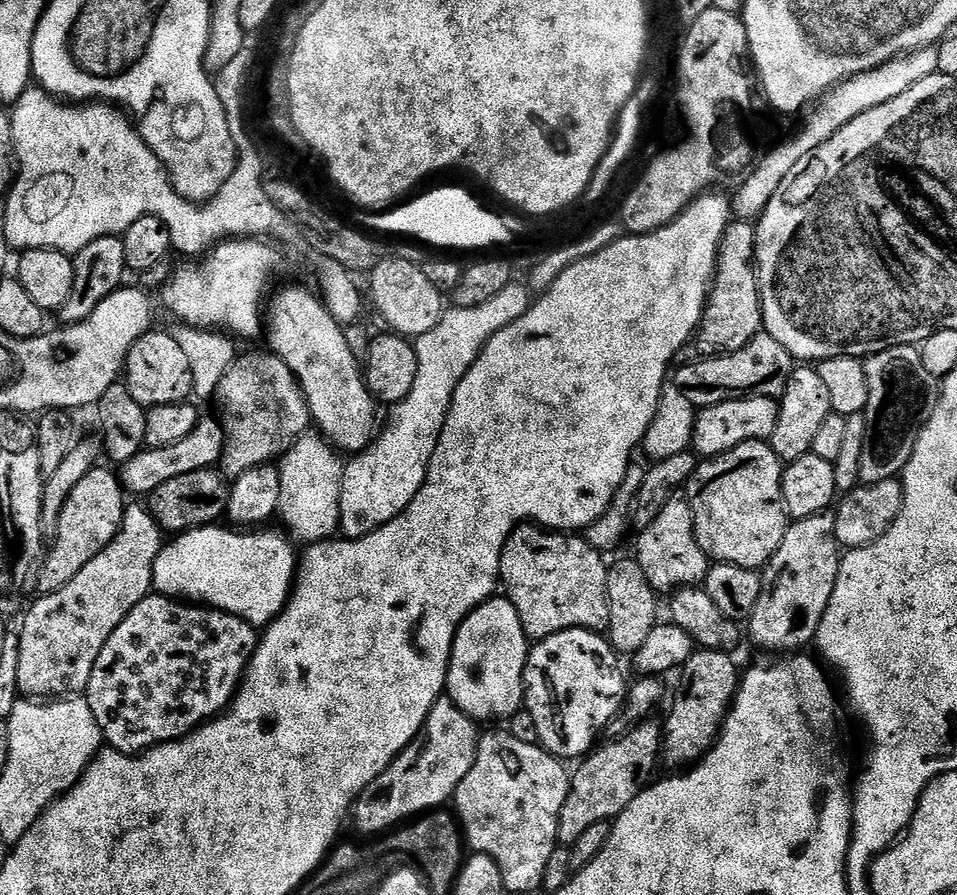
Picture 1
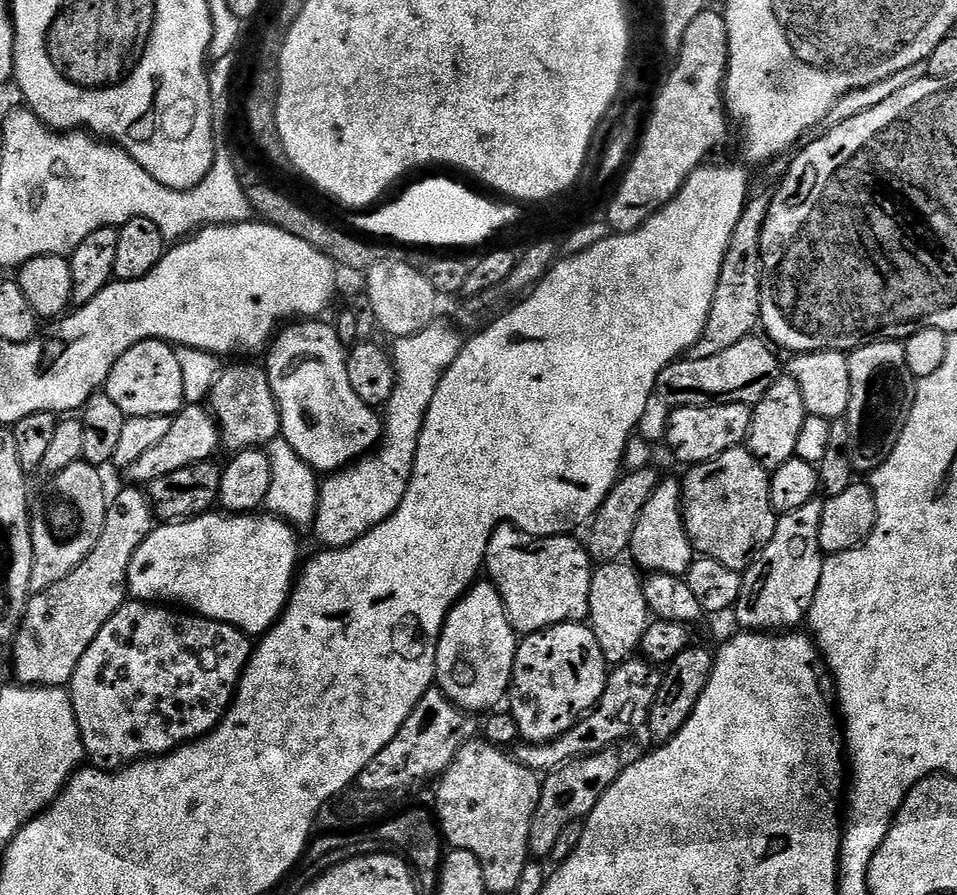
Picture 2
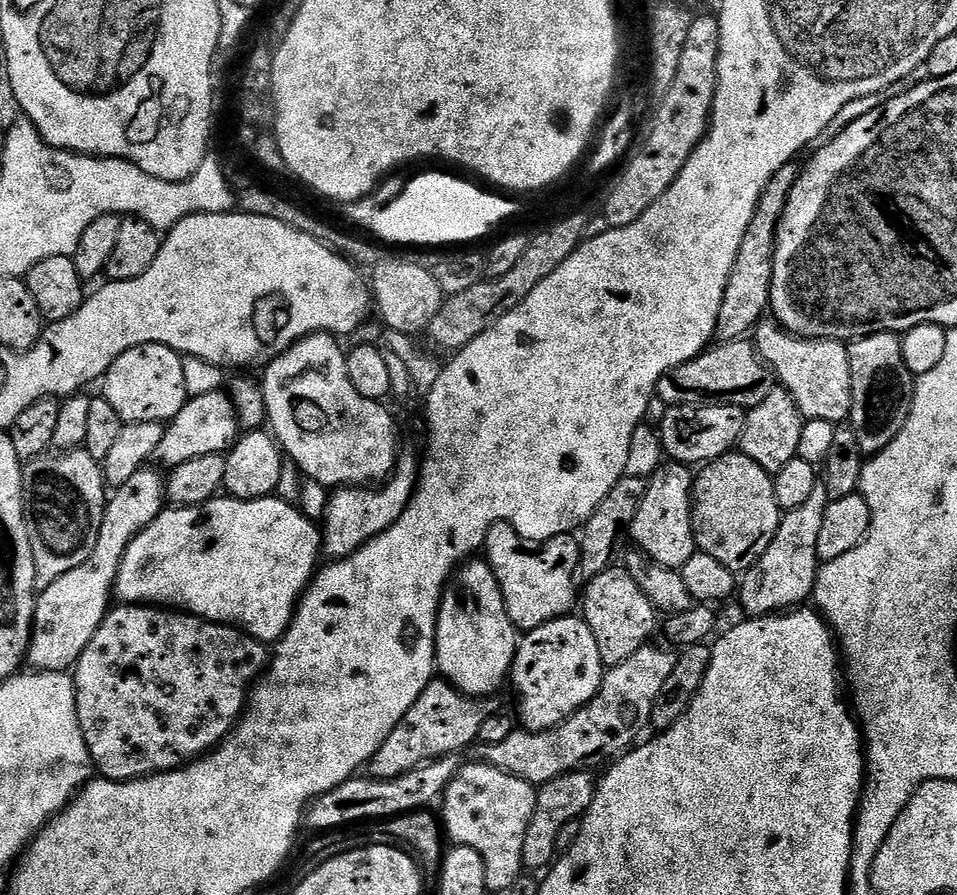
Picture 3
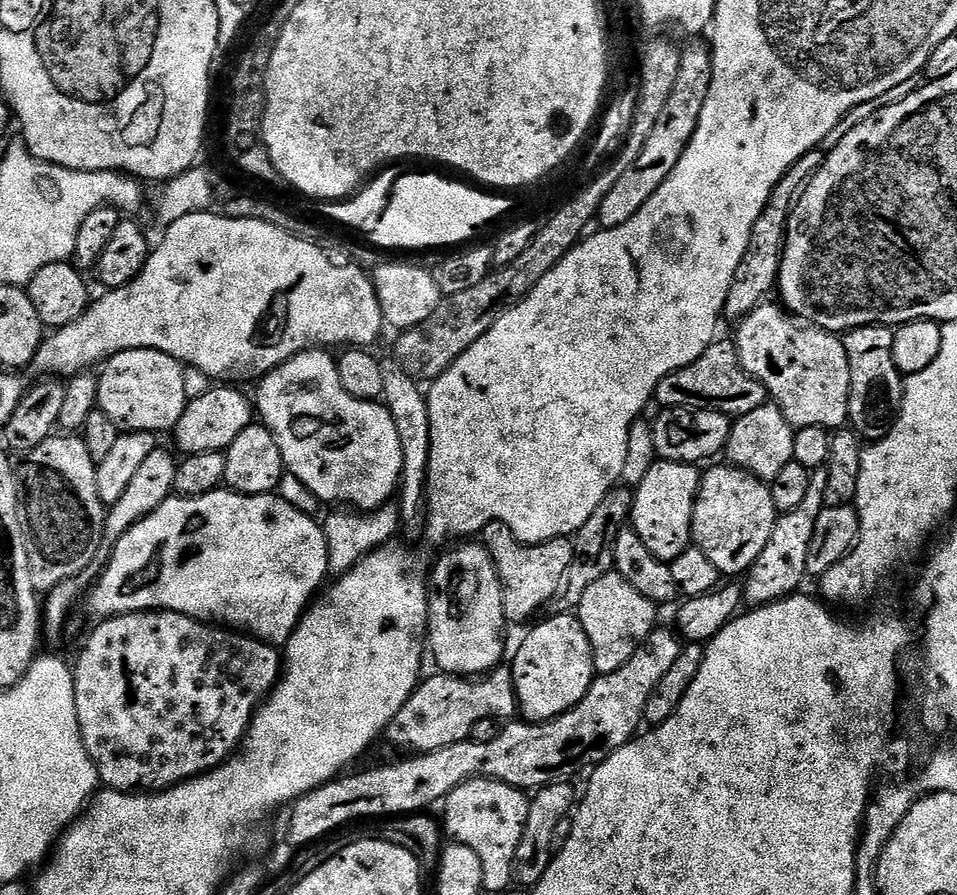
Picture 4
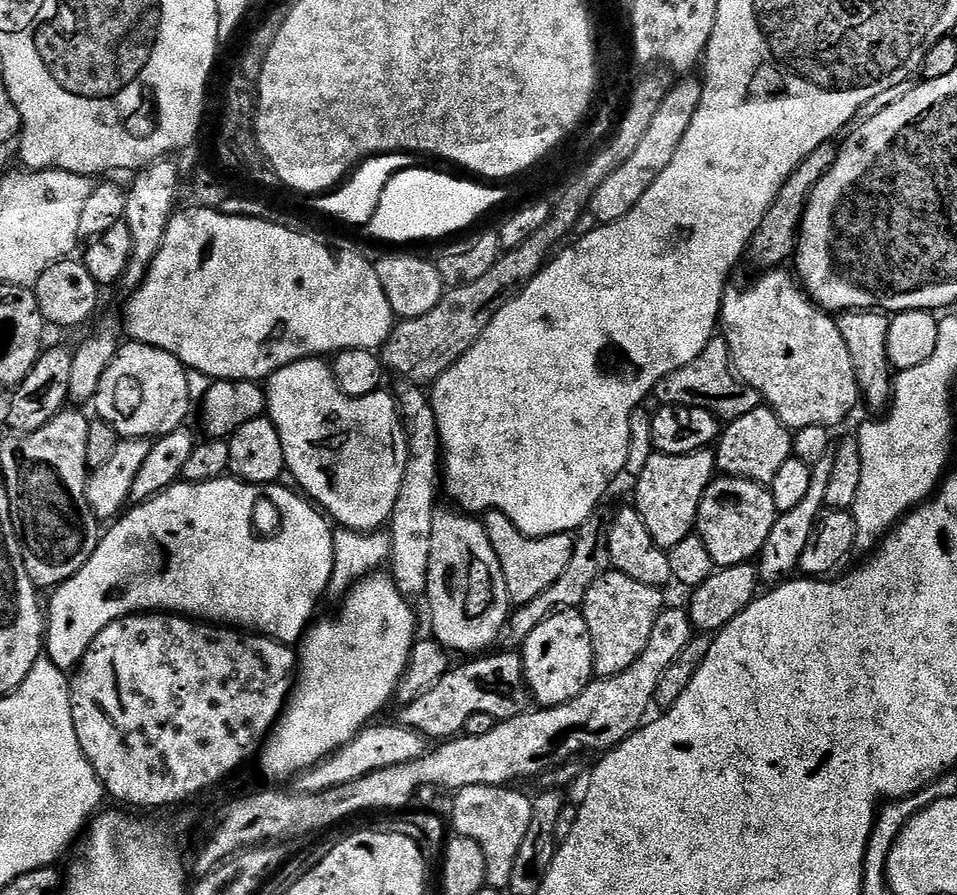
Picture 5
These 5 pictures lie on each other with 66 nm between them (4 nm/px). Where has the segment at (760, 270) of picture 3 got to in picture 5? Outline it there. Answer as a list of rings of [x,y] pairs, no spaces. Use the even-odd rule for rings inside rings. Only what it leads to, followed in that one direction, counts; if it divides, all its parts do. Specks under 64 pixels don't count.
[[[832,142],[810,150],[808,157],[796,167],[794,174],[790,174],[790,178],[786,178],[782,190],[778,190],[778,198],[774,198],[770,210],[766,210],[766,214],[762,218],[762,226],[758,226],[752,243],[748,246],[746,256],[749,261],[752,259],[754,267],[760,268],[759,270],[776,270],[783,265],[780,264],[783,260],[791,261],[795,257],[796,237],[800,231],[800,223],[804,217],[808,199],[814,186],[818,186],[818,182],[822,182],[822,178],[826,178],[830,166],[834,166],[837,151],[837,145]]]

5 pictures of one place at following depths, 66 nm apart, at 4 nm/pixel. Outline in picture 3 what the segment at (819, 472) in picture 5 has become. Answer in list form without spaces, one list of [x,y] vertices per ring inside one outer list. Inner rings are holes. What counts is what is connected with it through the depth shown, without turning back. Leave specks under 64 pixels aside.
[[[817,482],[810,498],[802,506],[789,508],[780,517],[780,525],[774,534],[774,542],[766,546],[766,554],[754,562],[754,566],[743,573],[738,584],[738,600],[749,617],[783,614],[809,599],[816,585],[816,573],[821,561],[818,558],[818,530],[828,505],[826,486]]]

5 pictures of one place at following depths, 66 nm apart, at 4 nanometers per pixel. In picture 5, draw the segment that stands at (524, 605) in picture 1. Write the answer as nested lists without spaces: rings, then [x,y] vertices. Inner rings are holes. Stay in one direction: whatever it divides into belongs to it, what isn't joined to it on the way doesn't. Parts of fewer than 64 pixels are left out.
[[[489,512],[483,517],[482,523],[490,542],[494,546],[494,554],[498,554],[498,562],[502,562],[505,574],[524,572],[517,580],[515,586],[509,587],[508,599],[513,605],[519,606],[538,598],[550,587],[555,580],[566,570],[572,557],[573,537],[569,533],[554,534],[553,536],[527,536],[522,534],[501,512]],[[516,584],[520,588],[516,588]]]

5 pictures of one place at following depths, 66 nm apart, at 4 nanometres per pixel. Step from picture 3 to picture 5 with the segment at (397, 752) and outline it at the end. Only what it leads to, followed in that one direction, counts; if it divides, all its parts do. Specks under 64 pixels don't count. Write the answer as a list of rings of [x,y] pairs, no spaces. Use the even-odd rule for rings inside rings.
[[[516,651],[500,652],[497,656],[488,655],[492,654],[469,659],[472,660],[469,664],[460,664],[457,668],[456,665],[449,667],[448,672],[442,678],[438,678],[438,682],[434,686],[430,686],[430,690],[426,690],[426,694],[418,694],[418,698],[414,698],[414,702],[405,704],[399,709],[401,711],[398,716],[399,723],[403,724],[405,728],[413,728],[415,732],[422,733],[425,738],[443,742],[461,735],[467,729],[464,727],[467,726],[468,719],[478,715],[479,712],[489,712],[492,718],[505,720],[507,716],[517,716],[529,711],[530,693],[528,685],[524,683],[524,661],[521,653]]]

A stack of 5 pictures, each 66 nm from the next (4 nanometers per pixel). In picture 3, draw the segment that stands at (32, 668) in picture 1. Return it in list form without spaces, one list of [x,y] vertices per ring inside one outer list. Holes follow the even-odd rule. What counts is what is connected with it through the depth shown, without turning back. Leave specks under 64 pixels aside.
[[[145,466],[122,482],[122,486],[112,488],[102,514],[102,530],[98,530],[98,542],[90,558],[82,562],[82,566],[70,570],[70,574],[62,574],[58,582],[37,595],[26,657],[27,663],[32,663],[31,667],[37,673],[67,673],[75,669],[86,646],[90,646],[94,634],[98,634],[113,603],[118,570],[130,542],[134,542],[134,538],[142,534],[142,530],[146,530],[146,526],[150,526],[150,522],[154,522],[166,507],[165,477],[159,474],[155,467]]]

